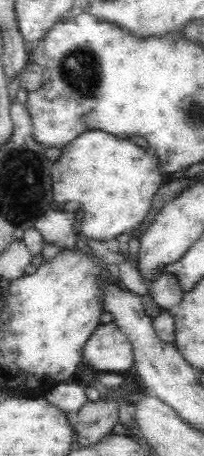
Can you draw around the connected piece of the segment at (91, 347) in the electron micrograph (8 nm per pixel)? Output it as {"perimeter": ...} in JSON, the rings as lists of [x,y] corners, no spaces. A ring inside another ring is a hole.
{"perimeter":[[[100,323],[98,328],[90,334],[89,340],[83,349],[84,365],[88,365],[91,371],[120,374],[133,369],[134,365],[133,347],[128,337],[115,324]]]}

